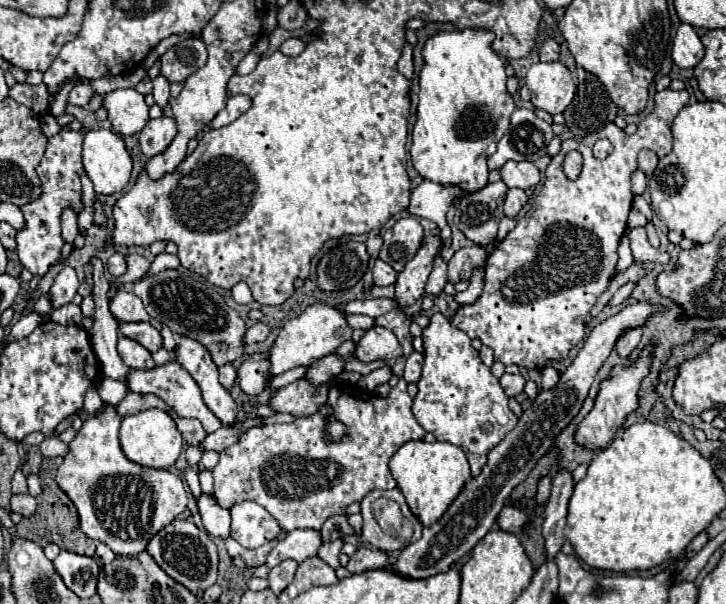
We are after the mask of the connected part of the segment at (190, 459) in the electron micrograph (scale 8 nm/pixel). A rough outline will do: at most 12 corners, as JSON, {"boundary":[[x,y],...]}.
{"boundary":[[203,443],[189,445],[185,451],[191,467],[203,457]]}

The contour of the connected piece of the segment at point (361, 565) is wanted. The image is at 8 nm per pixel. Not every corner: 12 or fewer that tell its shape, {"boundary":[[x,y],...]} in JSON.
{"boundary":[[361,545],[349,559],[349,573],[389,565],[387,553]]}

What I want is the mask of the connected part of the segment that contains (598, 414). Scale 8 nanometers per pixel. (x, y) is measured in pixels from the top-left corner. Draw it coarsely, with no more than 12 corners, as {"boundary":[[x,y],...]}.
{"boundary":[[655,343],[615,365],[573,439],[605,449],[639,409]]}

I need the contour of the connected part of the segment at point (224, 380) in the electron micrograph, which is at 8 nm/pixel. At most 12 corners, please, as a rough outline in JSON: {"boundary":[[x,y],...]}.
{"boundary":[[233,365],[219,367],[219,381],[227,391],[233,389],[237,371]]}

